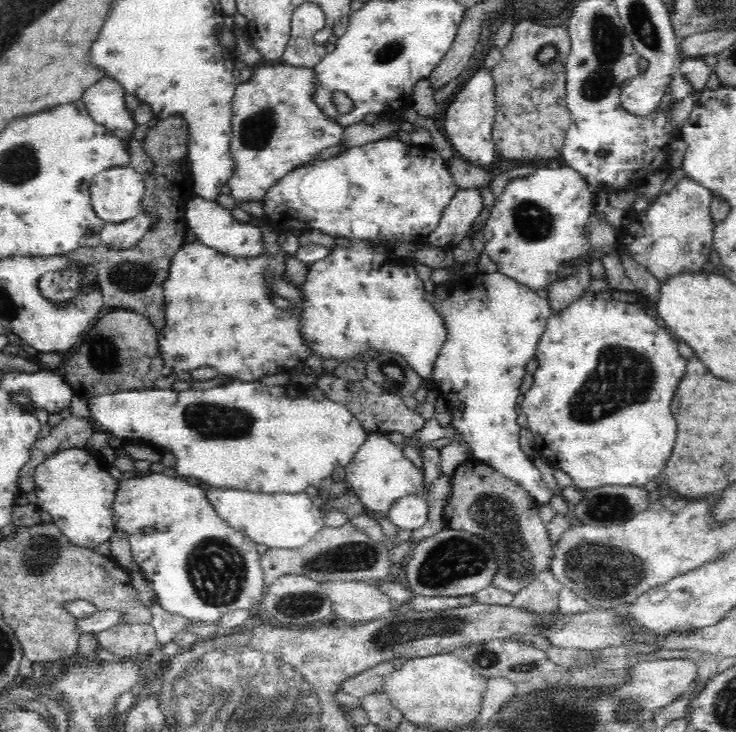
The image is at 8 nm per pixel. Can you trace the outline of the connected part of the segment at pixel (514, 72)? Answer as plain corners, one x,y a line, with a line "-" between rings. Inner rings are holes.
518,20
510,44
501,50
502,60
492,68
496,115
493,142
497,153
508,160
552,159
561,156
571,124
567,108
565,62
571,51
566,26
544,26

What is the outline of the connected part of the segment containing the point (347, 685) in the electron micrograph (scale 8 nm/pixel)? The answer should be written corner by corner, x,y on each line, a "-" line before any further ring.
384,661
379,665
355,674
341,682
344,693
362,699
364,696
374,693
384,693
384,678
394,672
392,661

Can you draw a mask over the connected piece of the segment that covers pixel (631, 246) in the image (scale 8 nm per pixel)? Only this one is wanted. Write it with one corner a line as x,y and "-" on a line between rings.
683,177
669,192
661,192
644,214
629,209
630,226
617,231
616,251
624,249
638,264
648,268
664,284
674,274
702,272
711,261
715,222
710,202
713,194
690,177

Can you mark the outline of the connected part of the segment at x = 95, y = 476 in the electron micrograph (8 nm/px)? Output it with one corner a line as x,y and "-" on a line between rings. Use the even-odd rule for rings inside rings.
85,448
60,450
36,466
34,484
37,504
52,516
52,522
76,546
96,548
100,542
109,540
116,530
113,502
119,481
110,476
110,468
111,465
104,462
99,453
88,453

